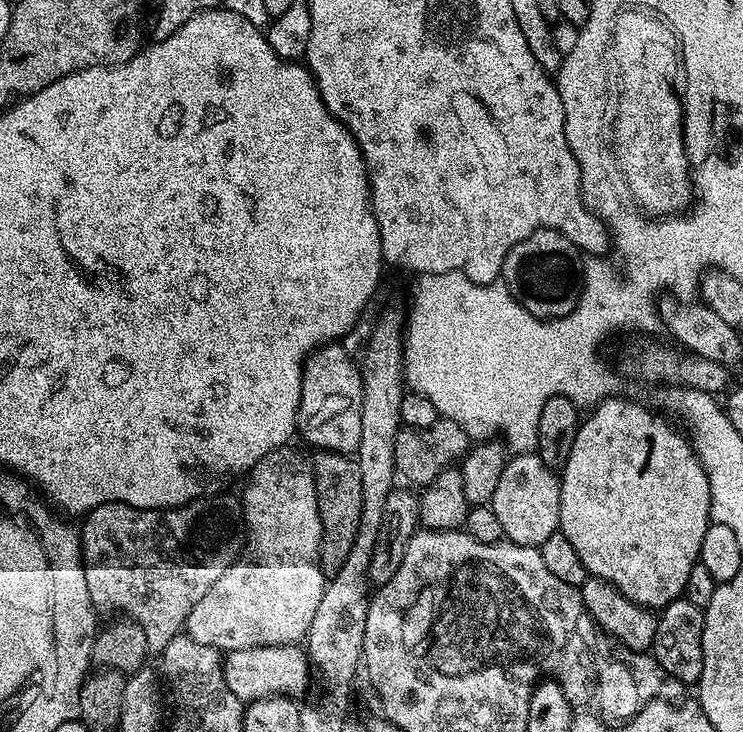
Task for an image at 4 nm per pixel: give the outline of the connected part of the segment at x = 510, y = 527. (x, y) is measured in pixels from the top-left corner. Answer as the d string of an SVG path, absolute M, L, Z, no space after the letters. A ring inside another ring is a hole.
M513 455L502 470L502 478L498 478L490 507L494 514L498 514L505 540L539 548L560 527L560 477L553 469L547 468L538 455Z

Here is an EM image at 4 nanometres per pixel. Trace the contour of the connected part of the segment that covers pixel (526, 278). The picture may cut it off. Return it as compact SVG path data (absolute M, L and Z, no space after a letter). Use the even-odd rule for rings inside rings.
M539 228L530 234L530 238L518 242L510 254L506 254L502 283L508 293L539 320L557 320L569 316L574 306L578 306L584 283L582 253L561 232Z

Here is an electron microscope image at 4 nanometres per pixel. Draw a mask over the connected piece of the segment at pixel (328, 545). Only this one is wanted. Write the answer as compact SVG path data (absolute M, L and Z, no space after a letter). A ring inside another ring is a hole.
M323 450L311 457L312 477L316 480L316 497L318 514L322 518L322 542L318 561L325 573L336 573L346 562L354 538L358 538L358 526L362 518L362 470L351 455L342 452L325 452Z

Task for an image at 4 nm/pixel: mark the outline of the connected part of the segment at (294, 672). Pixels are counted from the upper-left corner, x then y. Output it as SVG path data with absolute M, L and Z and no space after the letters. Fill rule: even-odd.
M299 643L234 650L223 657L222 667L226 686L230 686L232 693L245 702L267 696L300 698L308 688L310 661L307 651Z

